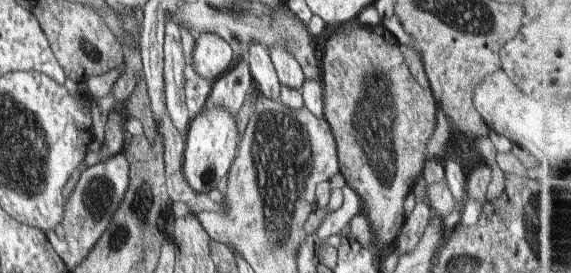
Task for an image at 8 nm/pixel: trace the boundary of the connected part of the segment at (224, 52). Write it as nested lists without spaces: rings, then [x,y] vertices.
[[[203,33],[194,42],[194,71],[213,83],[236,61],[233,49],[215,33]]]

